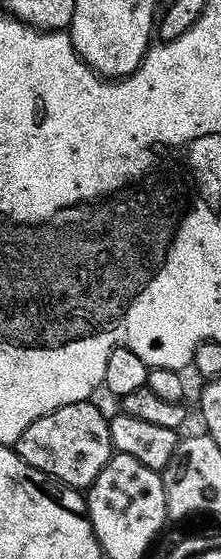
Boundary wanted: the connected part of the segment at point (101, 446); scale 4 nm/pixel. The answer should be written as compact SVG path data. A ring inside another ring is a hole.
M92 400L80 401L35 422L21 436L21 458L63 485L78 491L88 490L115 456L110 418L105 418L104 411L93 404Z

